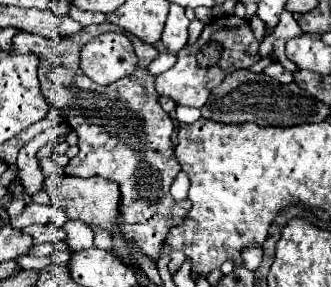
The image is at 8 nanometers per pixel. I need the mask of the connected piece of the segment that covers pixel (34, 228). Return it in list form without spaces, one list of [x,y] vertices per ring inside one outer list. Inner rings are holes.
[[[30,225],[22,229],[22,233],[28,233],[34,243],[46,243],[46,241],[64,241],[66,233],[62,227],[56,225]]]

